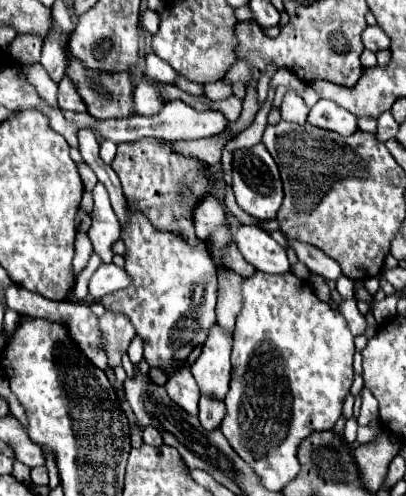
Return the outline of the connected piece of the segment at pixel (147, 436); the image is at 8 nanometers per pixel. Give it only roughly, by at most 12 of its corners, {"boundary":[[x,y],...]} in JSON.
{"boundary":[[143,428],[143,440],[149,446],[163,446],[159,430]]}

